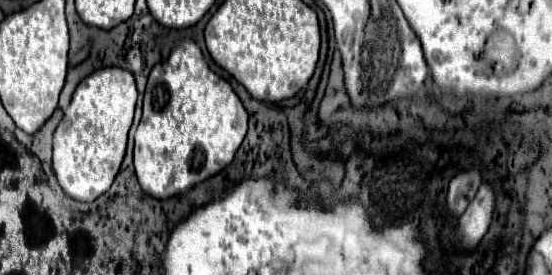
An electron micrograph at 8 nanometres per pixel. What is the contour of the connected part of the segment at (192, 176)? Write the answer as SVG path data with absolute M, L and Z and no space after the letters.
M183 41L175 47L163 65L155 65L143 99L143 117L135 131L135 175L139 179L141 191L155 199L169 199L187 193L201 181L217 175L235 159L247 135L247 111L241 99L235 95L231 85L213 73L203 59L201 49L193 41Z

